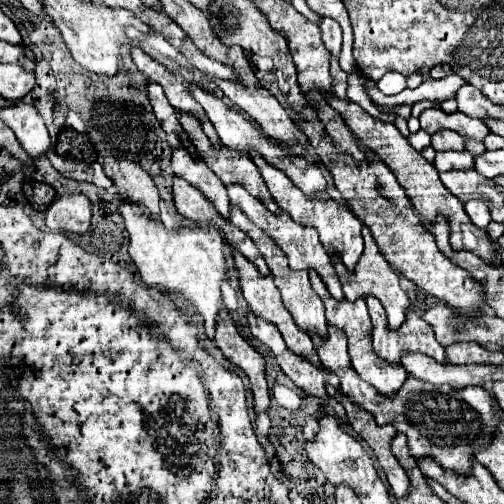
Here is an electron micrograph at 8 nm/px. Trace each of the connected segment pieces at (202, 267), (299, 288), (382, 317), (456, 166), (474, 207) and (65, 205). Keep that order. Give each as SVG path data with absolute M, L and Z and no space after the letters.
M122 204L120 214L130 234L130 256L146 286L162 286L188 300L198 316L204 318L206 336L214 340L216 318L224 314L220 288L228 282L228 268L224 258L224 242L214 226L166 230L146 216L146 208Z
M232 206L232 214L230 214L230 222L234 224L234 226L238 226L242 232L246 232L252 240L254 240L254 244L256 244L256 248L260 250L260 254L264 256L264 260L266 260L266 264L268 264L268 268L270 268L270 272L272 272L272 276L274 276L274 280L276 280L276 286L278 286L278 290L282 292L282 300L284 300L284 306L288 308L288 312L292 314L292 318L294 318L294 322L298 324L298 328L302 330L302 332L306 332L306 334L318 334L322 340L326 340L326 332L328 332L328 326L326 326L326 318L324 318L324 308L322 308L322 300L318 300L318 296L316 296L316 292L310 288L310 280L308 280L308 272L294 272L294 270L290 270L288 268L288 260L286 260L286 256L284 256L284 252L274 244L274 240L272 238L268 238L258 226L254 226L238 208L234 208Z
M372 296L366 298L366 304L368 304L368 312L370 312L370 318L372 318L372 326L374 326L374 330L372 330L372 346L374 346L374 352L376 352L382 360L386 360L386 362L390 362L390 364L400 364L402 354L420 352L420 354L424 354L424 356L434 358L434 360L440 362L440 364L446 364L444 348L442 348L442 346L438 344L438 340L434 338L432 328L430 328L426 322L422 322L422 318L420 318L418 314L408 312L408 314L406 314L406 324L402 324L402 328L398 328L398 330L394 330L394 332L390 332L390 330L386 328L386 314L384 314L382 304L378 304L378 300L374 300Z
M438 152L434 166L438 172L470 170L474 168L474 156L470 152Z
M470 200L470 202L464 204L464 210L470 216L470 220L474 224L478 224L480 228L486 228L490 224L490 220L492 220L490 218L490 210L488 210L484 200Z
M82 194L56 198L46 210L46 226L52 230L86 234L90 228L92 208L90 200Z

